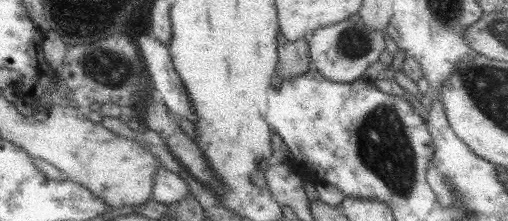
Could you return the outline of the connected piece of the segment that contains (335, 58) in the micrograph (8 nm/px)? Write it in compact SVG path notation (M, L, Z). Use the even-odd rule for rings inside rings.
M344 20L314 31L310 37L312 63L321 71L322 76L335 82L355 82L362 78L371 64L377 62L379 54L385 49L383 31L369 28L363 20L352 22Z

